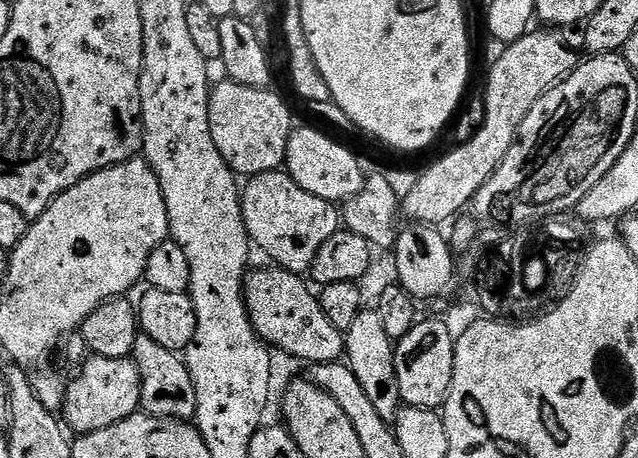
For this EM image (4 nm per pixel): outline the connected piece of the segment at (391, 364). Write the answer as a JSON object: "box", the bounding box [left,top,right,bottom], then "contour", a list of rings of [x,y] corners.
{"box":[346,308,402,424],"contour":[[[375,308],[361,309],[358,320],[346,331],[346,364],[354,376],[358,376],[358,384],[362,384],[378,416],[390,424],[395,423],[396,413],[402,408],[396,375],[396,347],[390,336],[386,336]]]}

